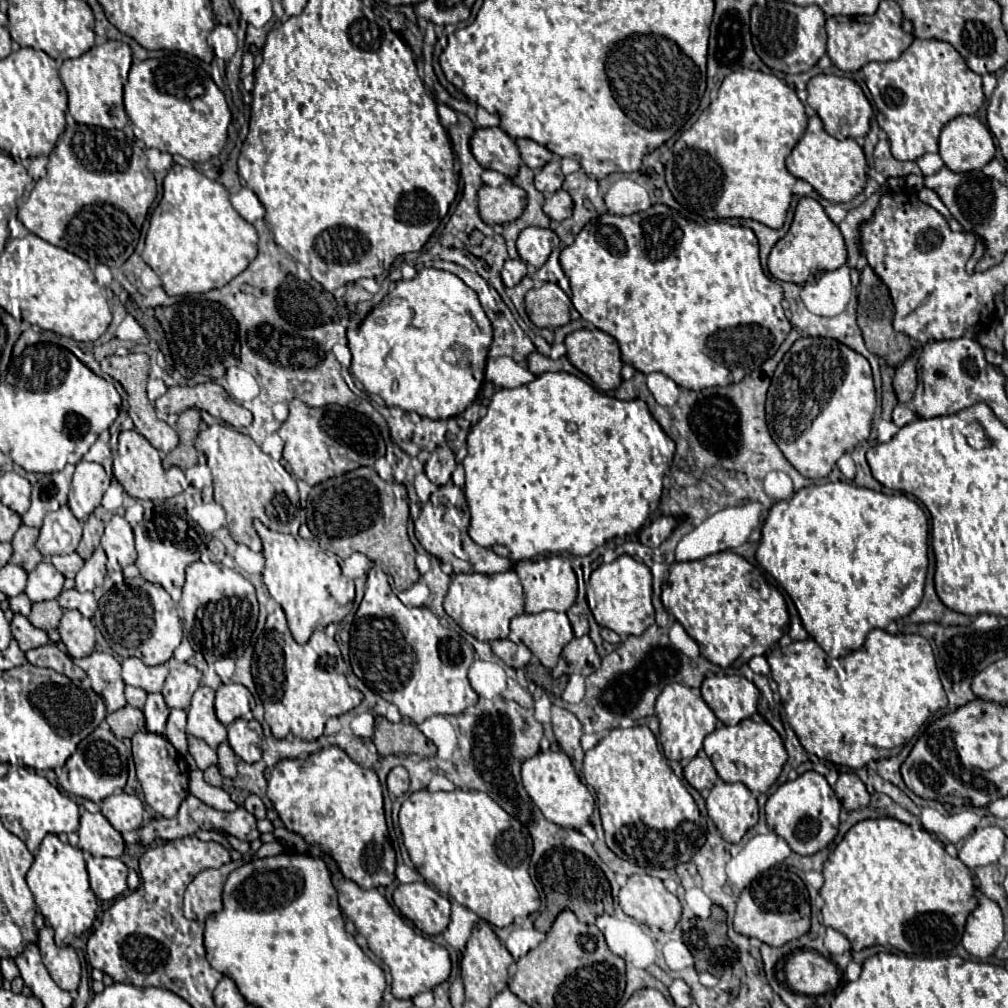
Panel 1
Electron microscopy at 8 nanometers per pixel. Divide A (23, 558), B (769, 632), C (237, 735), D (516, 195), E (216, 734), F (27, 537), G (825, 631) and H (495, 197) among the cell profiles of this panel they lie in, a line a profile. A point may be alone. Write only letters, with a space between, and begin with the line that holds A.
A F
B
C
D H
E
G

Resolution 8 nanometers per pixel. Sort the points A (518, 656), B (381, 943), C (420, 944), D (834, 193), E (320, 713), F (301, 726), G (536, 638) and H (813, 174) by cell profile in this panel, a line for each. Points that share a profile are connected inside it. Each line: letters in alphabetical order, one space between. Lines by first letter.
A
B C
D H
E F
G

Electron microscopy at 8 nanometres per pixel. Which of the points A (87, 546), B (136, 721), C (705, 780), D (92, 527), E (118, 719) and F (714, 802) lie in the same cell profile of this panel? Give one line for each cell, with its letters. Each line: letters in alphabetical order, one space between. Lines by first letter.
A D
B E
C
F

